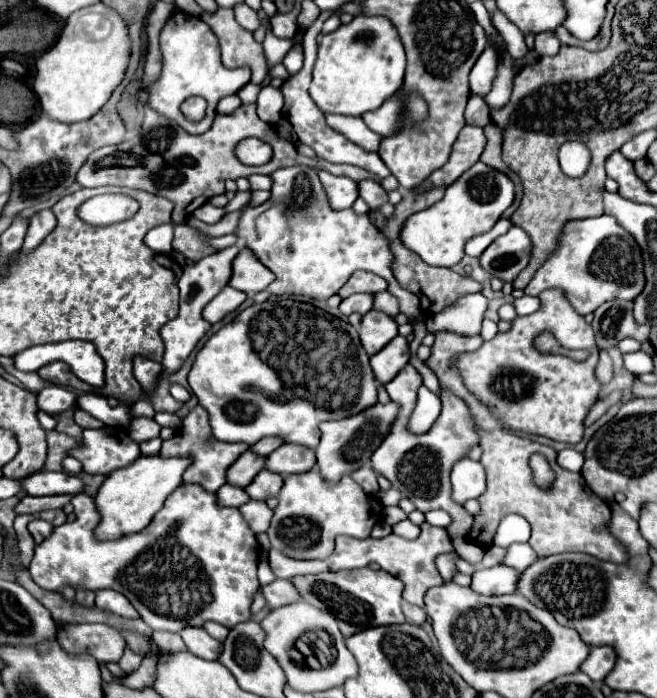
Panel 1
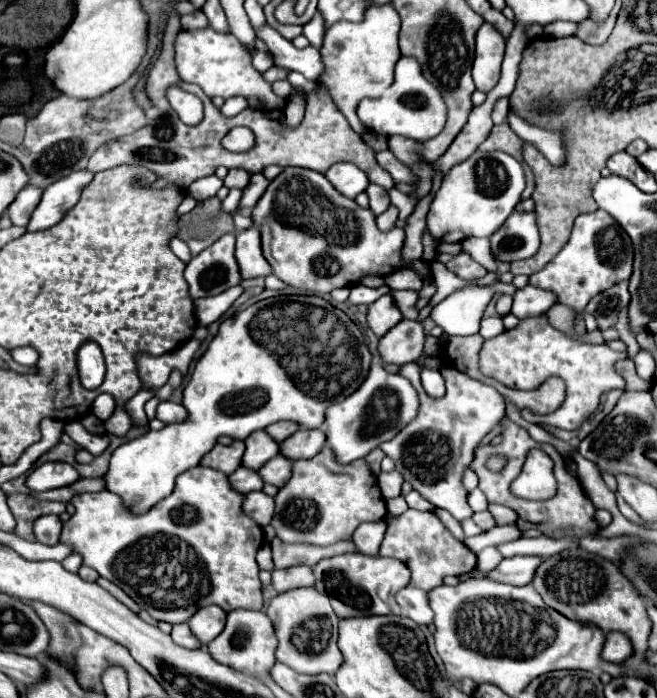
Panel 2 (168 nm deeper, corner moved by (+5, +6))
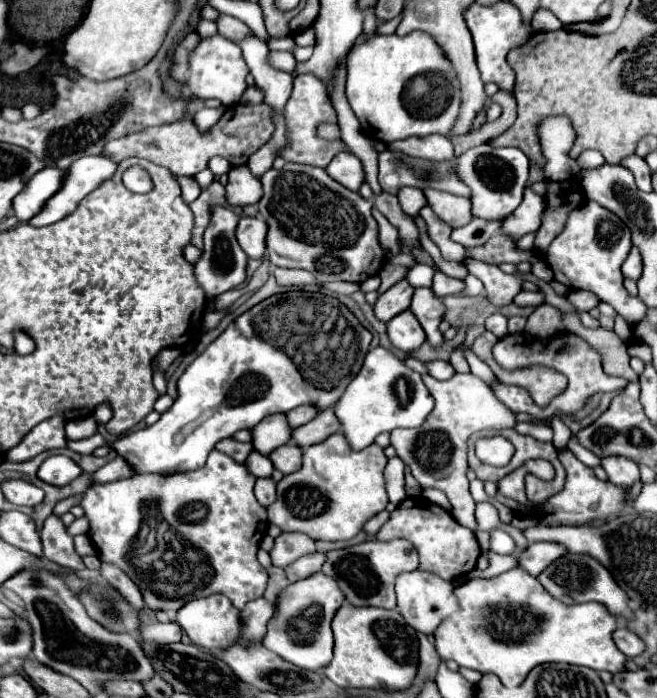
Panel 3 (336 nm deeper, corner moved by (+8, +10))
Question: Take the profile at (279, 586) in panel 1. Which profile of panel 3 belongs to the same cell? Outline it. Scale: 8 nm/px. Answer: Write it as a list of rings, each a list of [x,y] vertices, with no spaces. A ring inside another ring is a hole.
[[[311,553],[311,555],[305,555],[301,557],[299,561],[293,561],[291,565],[285,567],[285,575],[289,579],[289,583],[295,583],[299,579],[307,579],[315,573],[321,571],[321,565],[325,561],[325,555],[323,553]]]

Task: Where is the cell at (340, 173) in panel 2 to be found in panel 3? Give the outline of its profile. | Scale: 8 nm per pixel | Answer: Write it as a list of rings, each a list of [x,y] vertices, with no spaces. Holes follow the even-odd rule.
[[[339,153],[329,165],[327,165],[327,173],[341,183],[343,187],[357,191],[359,185],[363,185],[365,181],[365,173],[363,173],[363,163],[353,155],[353,153]]]

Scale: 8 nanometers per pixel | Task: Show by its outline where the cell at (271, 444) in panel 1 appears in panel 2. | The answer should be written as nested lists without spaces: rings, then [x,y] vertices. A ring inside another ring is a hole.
[[[278,421],[278,423],[274,423],[274,425],[268,425],[268,433],[278,441],[278,443],[282,443],[284,439],[288,439],[292,433],[296,433],[300,429],[300,425],[296,423],[296,421]]]

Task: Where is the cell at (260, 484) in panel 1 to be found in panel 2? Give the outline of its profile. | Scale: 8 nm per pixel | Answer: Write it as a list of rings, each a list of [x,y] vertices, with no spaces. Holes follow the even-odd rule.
[[[276,455],[258,473],[262,473],[264,483],[272,483],[276,487],[282,487],[292,477],[292,461],[286,459],[284,455]]]

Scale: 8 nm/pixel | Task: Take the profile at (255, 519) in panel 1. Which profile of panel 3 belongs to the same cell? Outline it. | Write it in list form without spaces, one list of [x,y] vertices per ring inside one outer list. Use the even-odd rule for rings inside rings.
[[[269,477],[267,479],[257,479],[255,497],[263,507],[269,507],[275,501],[275,483]]]

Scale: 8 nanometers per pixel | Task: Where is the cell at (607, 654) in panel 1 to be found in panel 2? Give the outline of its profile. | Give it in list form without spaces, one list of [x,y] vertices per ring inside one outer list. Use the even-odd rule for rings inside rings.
[[[610,631],[606,635],[602,657],[606,661],[612,661],[612,663],[622,663],[622,661],[626,661],[632,655],[632,651],[634,651],[632,649],[632,643],[630,643],[630,639],[624,633]]]

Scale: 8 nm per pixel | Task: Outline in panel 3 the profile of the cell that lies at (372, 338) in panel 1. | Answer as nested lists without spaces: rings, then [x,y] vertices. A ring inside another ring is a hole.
[[[407,281],[395,283],[391,289],[387,289],[383,295],[377,297],[377,301],[373,305],[375,317],[379,321],[383,321],[383,323],[391,321],[395,315],[399,315],[405,309],[409,309],[411,295],[413,295],[413,287]]]

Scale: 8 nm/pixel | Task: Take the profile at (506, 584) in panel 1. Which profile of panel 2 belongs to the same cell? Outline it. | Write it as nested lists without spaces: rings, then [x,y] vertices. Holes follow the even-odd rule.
[[[532,555],[532,557],[510,557],[502,559],[502,563],[488,573],[488,579],[502,581],[510,585],[528,585],[534,579],[534,573],[544,557]]]

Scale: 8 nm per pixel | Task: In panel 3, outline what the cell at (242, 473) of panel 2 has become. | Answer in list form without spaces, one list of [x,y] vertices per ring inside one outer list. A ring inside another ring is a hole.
[[[253,451],[253,453],[247,457],[245,467],[247,467],[247,471],[249,471],[253,477],[271,477],[271,473],[273,473],[273,463],[271,463],[271,459],[265,457],[265,455],[261,455],[261,453],[257,453],[257,451]]]

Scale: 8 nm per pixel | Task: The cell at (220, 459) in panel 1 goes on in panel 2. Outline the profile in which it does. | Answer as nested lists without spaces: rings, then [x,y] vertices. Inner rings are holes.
[[[234,441],[232,445],[216,445],[204,459],[202,465],[210,465],[212,469],[222,469],[224,473],[234,473],[242,465],[244,455],[244,441]]]

